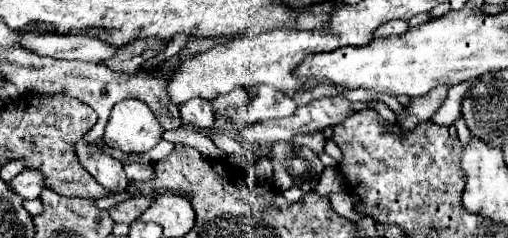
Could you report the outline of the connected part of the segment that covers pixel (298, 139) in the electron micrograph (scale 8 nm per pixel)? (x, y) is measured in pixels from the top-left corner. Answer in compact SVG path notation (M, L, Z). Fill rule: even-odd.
M308 134L308 136L294 136L290 140L294 146L308 146L310 150L314 150L316 154L320 154L324 150L324 144L326 144L326 138L322 134Z

